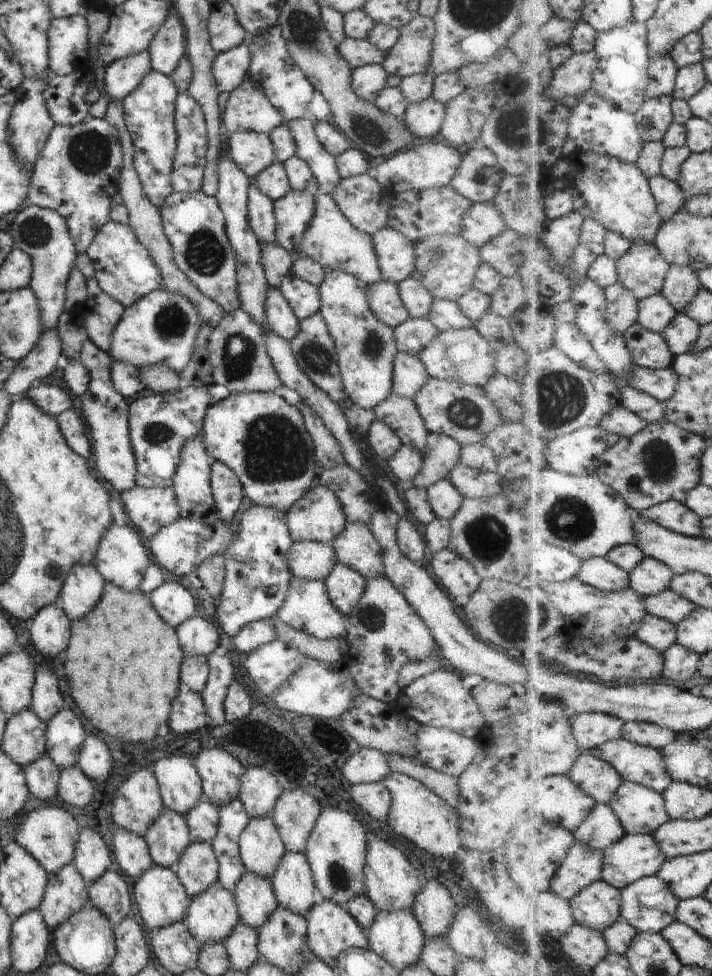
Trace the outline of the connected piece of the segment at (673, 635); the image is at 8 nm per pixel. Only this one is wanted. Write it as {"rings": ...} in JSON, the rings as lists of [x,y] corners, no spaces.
{"rings":[[[649,614],[647,620],[637,632],[636,637],[665,653],[678,644],[679,628],[677,623],[673,623],[670,619]]]}

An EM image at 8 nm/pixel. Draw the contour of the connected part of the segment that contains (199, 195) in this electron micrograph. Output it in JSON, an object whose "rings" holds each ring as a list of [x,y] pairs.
{"rings":[[[203,192],[170,193],[158,210],[178,268],[225,312],[239,307],[234,253],[227,237],[225,216],[215,197]]]}

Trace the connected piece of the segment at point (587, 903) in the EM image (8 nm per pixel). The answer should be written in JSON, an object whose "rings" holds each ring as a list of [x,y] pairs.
{"rings":[[[602,880],[585,888],[571,903],[578,923],[604,933],[622,920],[624,901],[622,889]]]}

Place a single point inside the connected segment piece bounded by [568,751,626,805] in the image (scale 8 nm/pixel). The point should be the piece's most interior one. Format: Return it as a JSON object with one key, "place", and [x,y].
{"place":[599,778]}

